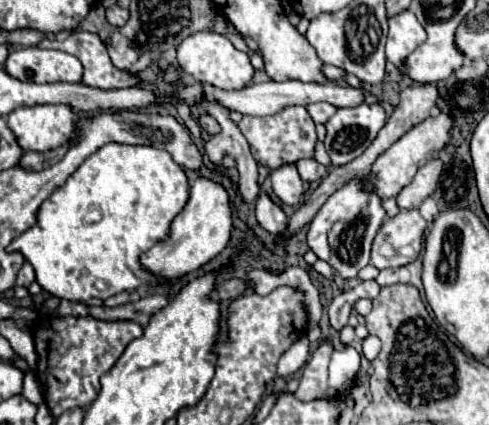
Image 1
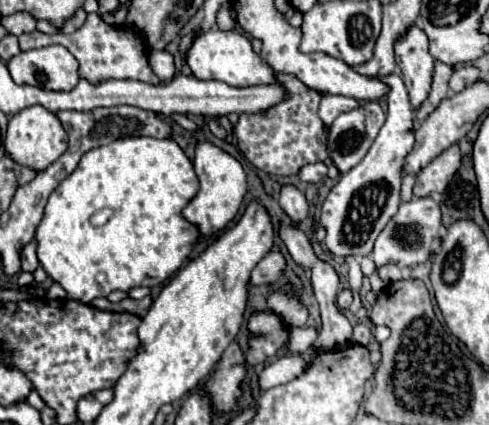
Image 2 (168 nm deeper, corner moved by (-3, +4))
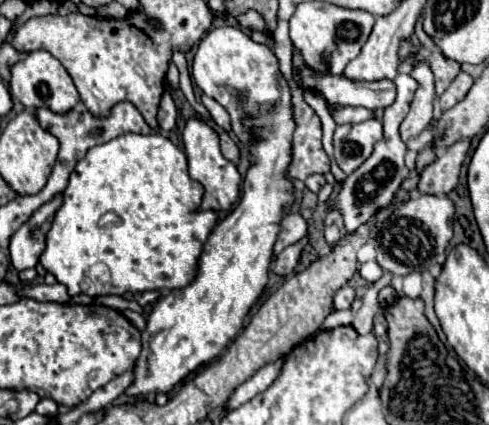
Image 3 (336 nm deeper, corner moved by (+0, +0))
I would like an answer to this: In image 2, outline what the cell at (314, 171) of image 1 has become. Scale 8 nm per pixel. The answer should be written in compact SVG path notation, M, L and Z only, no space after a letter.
M309 163L299 171L299 179L307 183L317 183L327 175L327 165L325 163Z

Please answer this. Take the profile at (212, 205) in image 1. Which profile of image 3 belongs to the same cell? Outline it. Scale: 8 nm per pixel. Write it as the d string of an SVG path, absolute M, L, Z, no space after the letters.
M198 117L188 119L186 127L182 131L182 143L184 143L184 149L186 149L186 157L188 157L190 177L200 181L206 189L202 209L228 211L238 201L242 177L240 177L236 165L230 163L228 159L224 159L224 155L220 153L220 139L218 139L216 129L210 123L206 123L204 119L198 119Z

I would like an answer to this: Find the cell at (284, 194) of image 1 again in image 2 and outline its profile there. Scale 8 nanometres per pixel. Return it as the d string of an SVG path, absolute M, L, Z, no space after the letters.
M291 183L283 185L281 187L281 195L279 195L279 205L283 207L283 211L291 217L293 223L299 223L307 217L307 211L309 211L309 205L307 205L307 199L305 195Z

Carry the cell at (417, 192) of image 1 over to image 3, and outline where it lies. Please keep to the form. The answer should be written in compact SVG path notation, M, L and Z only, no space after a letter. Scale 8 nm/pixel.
M460 139L454 145L442 149L438 159L424 169L418 183L418 191L430 195L448 195L458 185L462 161L466 159L468 149L470 139Z

